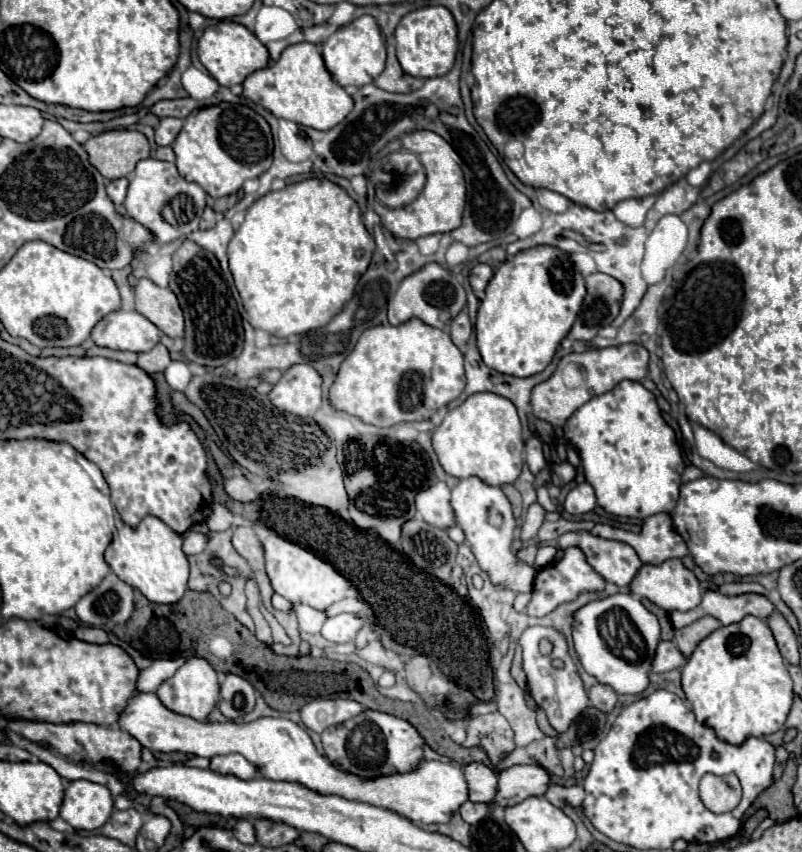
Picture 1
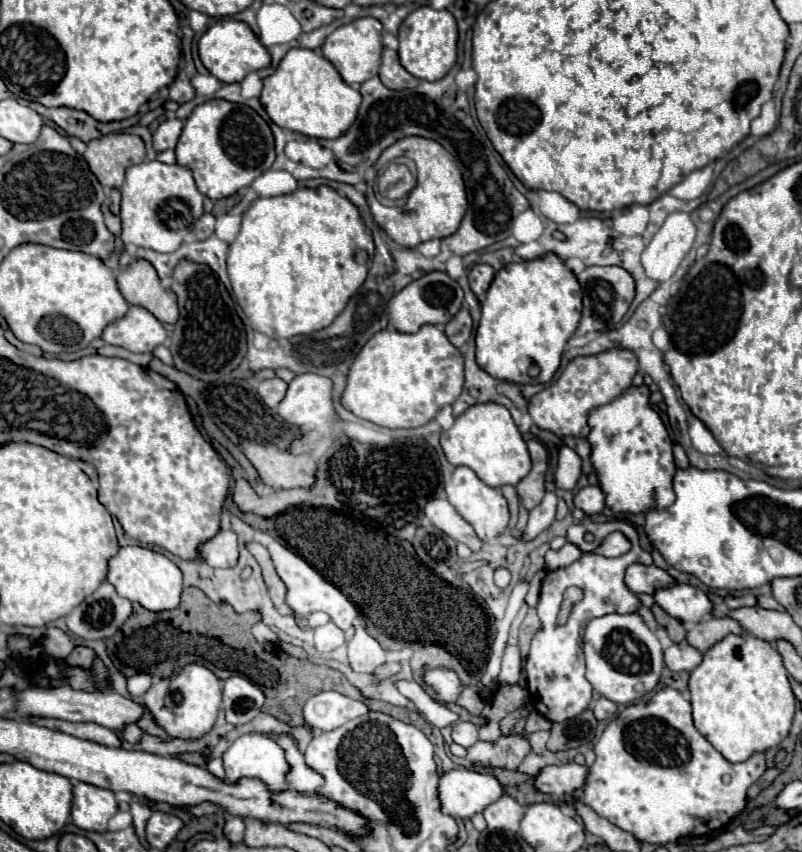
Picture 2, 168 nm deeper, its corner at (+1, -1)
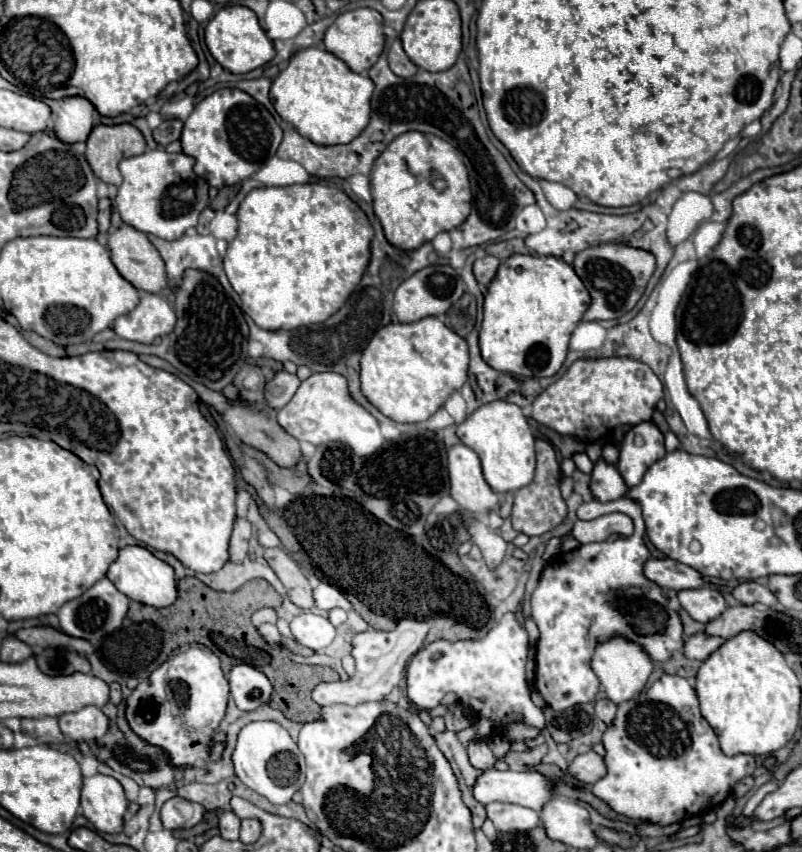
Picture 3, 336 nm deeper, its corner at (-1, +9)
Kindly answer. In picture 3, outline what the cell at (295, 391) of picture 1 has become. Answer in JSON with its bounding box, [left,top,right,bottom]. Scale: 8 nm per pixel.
[277,373,385,457]

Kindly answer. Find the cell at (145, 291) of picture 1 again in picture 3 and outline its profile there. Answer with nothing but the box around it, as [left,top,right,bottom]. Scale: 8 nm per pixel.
[107,225,167,293]

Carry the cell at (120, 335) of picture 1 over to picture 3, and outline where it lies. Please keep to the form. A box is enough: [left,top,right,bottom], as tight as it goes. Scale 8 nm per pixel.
[113,293,175,343]

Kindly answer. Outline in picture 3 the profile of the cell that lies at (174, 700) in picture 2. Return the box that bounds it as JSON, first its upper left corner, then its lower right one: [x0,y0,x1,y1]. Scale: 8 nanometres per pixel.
[125,643,229,769]

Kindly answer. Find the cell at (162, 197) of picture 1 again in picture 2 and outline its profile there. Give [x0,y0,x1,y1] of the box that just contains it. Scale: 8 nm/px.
[121,161,203,253]

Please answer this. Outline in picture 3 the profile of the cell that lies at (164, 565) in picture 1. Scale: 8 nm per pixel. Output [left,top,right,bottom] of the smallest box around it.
[107,545,177,607]

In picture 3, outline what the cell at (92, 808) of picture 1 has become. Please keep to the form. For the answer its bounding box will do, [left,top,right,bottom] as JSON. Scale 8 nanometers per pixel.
[81,773,129,833]

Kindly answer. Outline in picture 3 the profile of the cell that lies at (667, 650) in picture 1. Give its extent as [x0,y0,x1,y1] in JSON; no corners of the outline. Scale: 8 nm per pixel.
[685,633,725,661]

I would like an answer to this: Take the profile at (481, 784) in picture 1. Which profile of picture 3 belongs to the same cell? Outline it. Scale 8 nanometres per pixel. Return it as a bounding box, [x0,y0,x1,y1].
[487,803,539,833]

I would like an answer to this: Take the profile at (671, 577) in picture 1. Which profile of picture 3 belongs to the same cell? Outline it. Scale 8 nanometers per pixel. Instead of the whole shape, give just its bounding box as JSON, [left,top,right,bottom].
[677,587,727,623]

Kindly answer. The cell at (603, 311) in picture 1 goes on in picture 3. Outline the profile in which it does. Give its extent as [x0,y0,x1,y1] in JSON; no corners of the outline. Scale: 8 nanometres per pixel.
[573,243,655,321]

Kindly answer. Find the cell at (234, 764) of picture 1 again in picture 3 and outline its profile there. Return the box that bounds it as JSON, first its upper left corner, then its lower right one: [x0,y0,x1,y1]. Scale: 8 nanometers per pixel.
[233,721,305,805]

